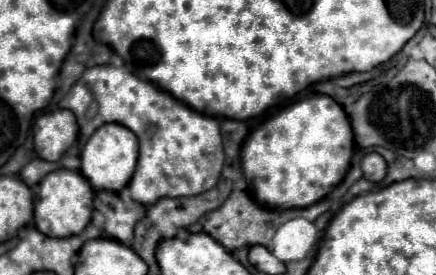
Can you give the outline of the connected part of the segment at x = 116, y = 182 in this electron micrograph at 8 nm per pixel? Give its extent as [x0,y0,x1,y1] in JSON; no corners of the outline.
[80,124,138,192]

